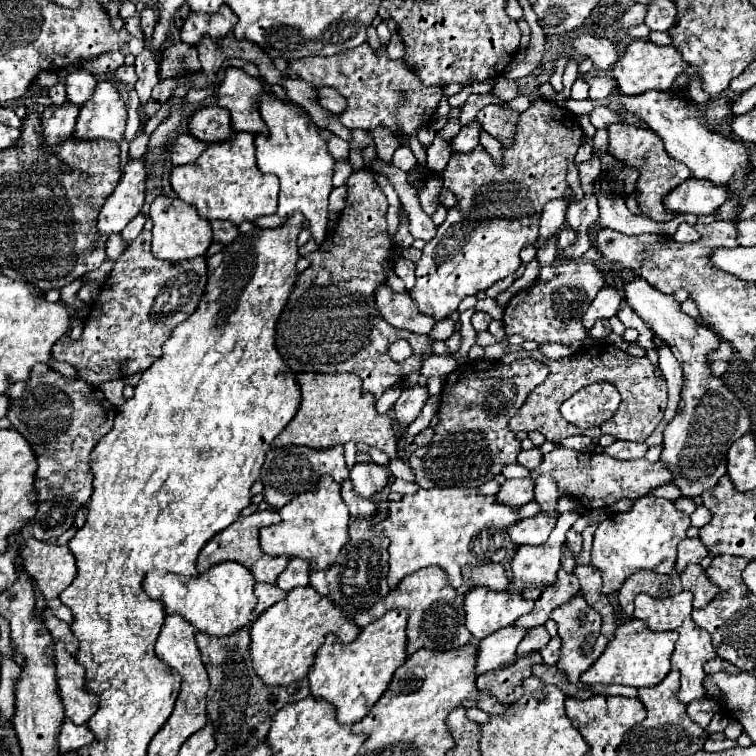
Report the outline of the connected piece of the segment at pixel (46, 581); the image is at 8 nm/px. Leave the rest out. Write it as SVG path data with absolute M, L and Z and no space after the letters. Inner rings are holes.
M28 539L26 545L20 551L20 557L22 557L22 563L24 563L24 571L28 575L32 575L34 585L46 597L46 605L50 609L56 609L54 615L58 619L70 623L72 621L72 611L66 605L62 605L60 599L58 599L60 591L64 587L68 587L72 583L72 579L76 577L76 561L74 561L74 555L70 553L70 549L66 545L50 545L50 543L42 543L42 541L36 541L36 539Z

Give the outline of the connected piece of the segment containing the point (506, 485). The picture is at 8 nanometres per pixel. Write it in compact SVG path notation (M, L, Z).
M508 479L500 485L500 491L494 497L498 503L516 509L534 499L534 483L530 479Z

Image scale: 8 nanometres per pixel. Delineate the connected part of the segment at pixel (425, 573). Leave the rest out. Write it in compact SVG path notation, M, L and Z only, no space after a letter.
M426 567L420 571L414 571L406 575L406 579L400 581L400 585L390 591L384 599L374 603L368 611L362 611L354 617L354 623L364 629L366 625L374 623L376 617L382 617L386 611L392 609L404 609L408 611L408 645L406 655L412 655L418 649L430 649L430 651L452 651L460 649L468 643L472 643L470 631L466 631L464 625L464 609L462 609L462 595L458 595L450 585L442 569L438 567Z

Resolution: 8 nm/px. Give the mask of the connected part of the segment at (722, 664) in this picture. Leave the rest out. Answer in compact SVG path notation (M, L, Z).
M716 657L716 659L708 661L708 663L706 663L706 667L704 667L704 673L706 673L706 675L714 675L714 673L718 673L718 671L726 671L726 673L740 673L740 669L738 669L738 667L730 665L728 661L724 661L724 659L720 659L720 657Z

